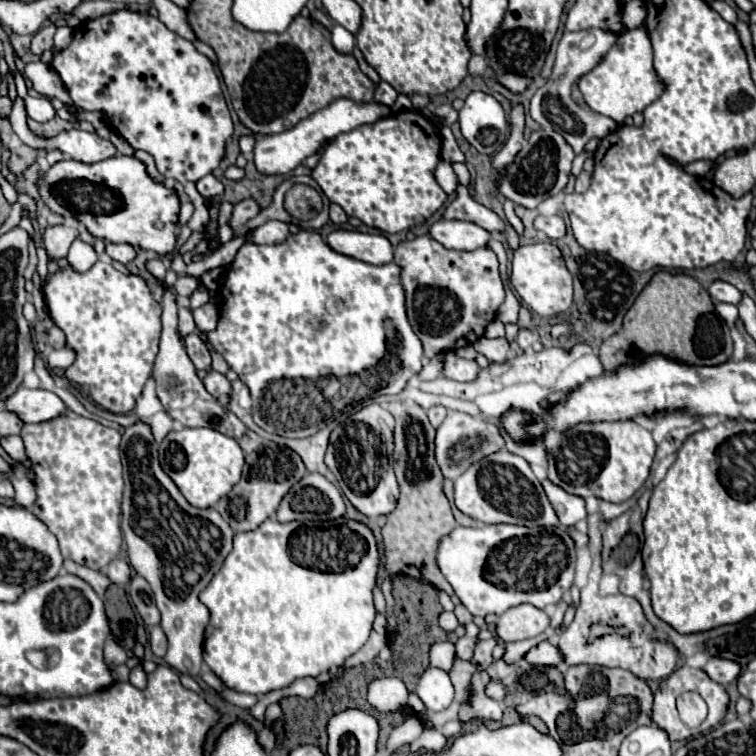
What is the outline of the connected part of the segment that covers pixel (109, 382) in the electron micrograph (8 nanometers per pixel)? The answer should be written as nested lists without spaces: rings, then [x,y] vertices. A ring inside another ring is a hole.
[[[96,261],[88,273],[76,273],[70,267],[64,271],[56,271],[48,285],[44,287],[44,297],[48,305],[48,313],[54,323],[66,333],[68,347],[76,351],[76,361],[66,369],[70,381],[78,385],[88,385],[90,397],[104,409],[112,413],[130,413],[140,397],[146,379],[150,377],[158,341],[160,341],[160,305],[154,303],[146,281],[136,275],[122,275],[112,267],[112,263]]]

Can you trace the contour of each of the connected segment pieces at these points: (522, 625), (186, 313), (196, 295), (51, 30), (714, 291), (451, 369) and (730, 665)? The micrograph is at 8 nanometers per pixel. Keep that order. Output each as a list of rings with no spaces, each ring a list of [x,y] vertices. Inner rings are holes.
[[[518,605],[502,613],[496,621],[496,635],[502,641],[520,641],[540,635],[548,627],[550,619],[544,611],[532,605]]]
[[[180,307],[178,309],[178,335],[184,339],[186,335],[190,335],[194,331],[194,319],[192,319],[192,311],[188,307]]]
[[[196,289],[192,295],[190,295],[190,309],[194,311],[194,309],[198,309],[198,307],[202,307],[204,303],[208,303],[208,291],[206,289]]]
[[[56,25],[42,27],[42,29],[32,37],[30,53],[34,53],[34,55],[42,55],[44,51],[54,49],[54,45],[52,45],[52,37],[54,37],[54,33],[56,33]]]
[[[720,279],[710,283],[708,293],[710,293],[712,301],[724,301],[724,303],[734,303],[734,305],[738,305],[740,297],[742,297],[734,285],[730,285],[728,281],[720,281]]]
[[[454,351],[442,353],[442,375],[452,381],[474,381],[480,367],[476,361],[462,359]]]
[[[712,657],[708,661],[708,665],[704,667],[708,677],[716,683],[722,683],[722,685],[732,683],[740,675],[740,669],[742,669],[740,663],[730,661],[730,659],[722,659],[722,657]]]

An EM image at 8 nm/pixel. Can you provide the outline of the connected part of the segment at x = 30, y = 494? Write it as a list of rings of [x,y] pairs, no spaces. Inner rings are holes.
[[[14,463],[14,465],[12,465],[10,481],[12,481],[14,491],[16,491],[14,501],[16,501],[18,505],[32,507],[34,501],[36,501],[36,493],[34,493],[32,481],[26,477],[26,471],[24,471],[24,465],[22,465],[22,463]]]

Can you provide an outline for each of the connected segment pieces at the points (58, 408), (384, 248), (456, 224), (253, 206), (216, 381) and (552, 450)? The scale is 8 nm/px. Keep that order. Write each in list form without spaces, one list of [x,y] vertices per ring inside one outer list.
[[[18,387],[16,393],[12,393],[4,401],[6,409],[16,413],[24,423],[40,423],[54,419],[66,411],[66,405],[62,405],[62,399],[50,391],[44,389],[26,389]]]
[[[338,229],[326,237],[326,243],[336,253],[342,253],[342,255],[348,255],[358,261],[372,263],[372,265],[390,263],[392,255],[394,255],[394,249],[384,235]]]
[[[436,221],[430,227],[430,235],[442,243],[446,249],[454,251],[474,251],[486,247],[492,239],[492,233],[480,225],[468,221]]]
[[[244,199],[240,203],[234,205],[234,213],[232,213],[232,219],[230,219],[230,225],[232,229],[238,229],[242,227],[248,219],[256,217],[260,213],[260,205],[256,199]]]
[[[208,369],[208,373],[206,373],[206,377],[202,379],[202,383],[204,383],[206,391],[208,391],[210,395],[214,395],[216,399],[218,399],[218,397],[226,397],[226,395],[230,393],[230,381],[228,381],[224,375],[220,375],[220,373],[212,371],[212,369]]]
[[[634,419],[626,421],[598,421],[598,423],[578,423],[562,433],[546,431],[546,449],[548,449],[548,477],[568,493],[574,493],[578,497],[588,497],[590,493],[598,499],[610,501],[610,503],[622,503],[630,499],[648,479],[650,467],[656,453],[656,443],[652,439],[652,433],[644,429]]]

